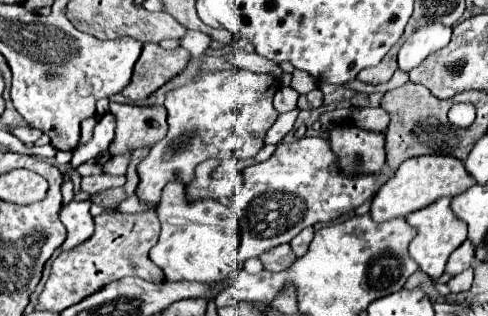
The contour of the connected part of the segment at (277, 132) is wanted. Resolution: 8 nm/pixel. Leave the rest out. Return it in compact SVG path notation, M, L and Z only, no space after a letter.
M298 107L288 113L280 114L274 125L266 133L264 143L278 144L291 131L291 128L294 127L298 114Z

